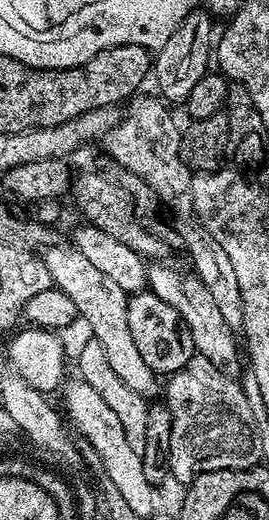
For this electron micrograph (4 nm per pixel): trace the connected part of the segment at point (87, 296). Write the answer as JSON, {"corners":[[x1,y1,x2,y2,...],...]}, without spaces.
{"corners":[[54,245,44,252,44,274,50,279,52,286,58,287,71,301,75,301,78,316,89,322,93,330,92,338,101,344,101,352,104,353,113,375,119,377,119,381,127,384,132,391,141,393,146,389,145,383,155,379,155,372,139,357,135,343,131,341,130,331,127,329,127,305,129,300,127,293,119,289,111,281,111,277,103,277,83,253,79,253,72,246]]}

